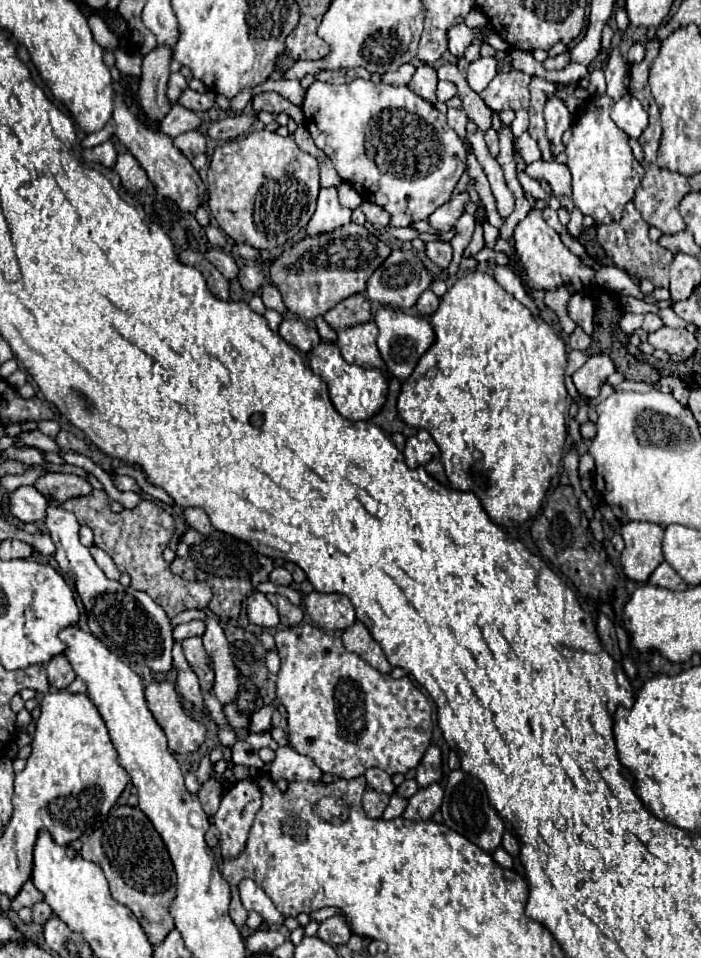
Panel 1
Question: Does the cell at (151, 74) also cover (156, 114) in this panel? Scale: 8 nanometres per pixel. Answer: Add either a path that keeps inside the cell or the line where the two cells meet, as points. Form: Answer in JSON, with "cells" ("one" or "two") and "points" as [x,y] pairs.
{"cells":"one","points":[[153,105]]}

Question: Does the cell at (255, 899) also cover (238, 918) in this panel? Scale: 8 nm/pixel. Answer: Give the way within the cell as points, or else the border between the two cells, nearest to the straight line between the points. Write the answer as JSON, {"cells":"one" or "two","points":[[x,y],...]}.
{"cells":"two","points":[[240,889],[242,903],[249,912]]}

